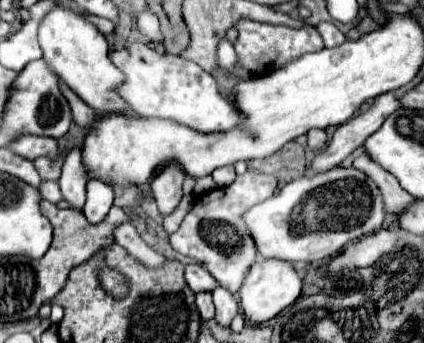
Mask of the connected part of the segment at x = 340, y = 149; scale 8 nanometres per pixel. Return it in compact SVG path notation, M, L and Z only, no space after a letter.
M386 92L374 98L374 104L366 112L354 116L352 120L336 128L330 146L320 150L314 158L312 162L314 172L326 172L334 166L340 166L340 162L348 154L352 154L358 146L362 146L364 140L370 134L374 134L382 126L382 122L398 108L400 108L400 98L396 98L394 92Z

